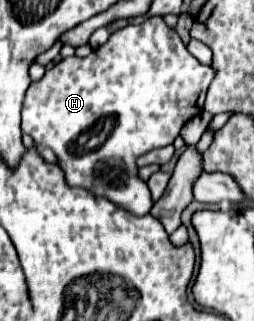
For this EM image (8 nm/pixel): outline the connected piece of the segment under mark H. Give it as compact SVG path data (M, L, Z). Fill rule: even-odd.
M151 17L151 21L143 25L129 25L115 31L109 41L89 57L65 57L45 71L43 79L31 83L27 89L21 117L25 133L29 133L37 145L51 147L57 153L69 185L79 185L103 195L135 215L147 215L151 195L147 193L147 185L137 177L135 159L153 149L171 145L183 125L201 115L201 97L205 97L211 79L213 69L201 65L187 51L177 31L167 27L161 17Z

